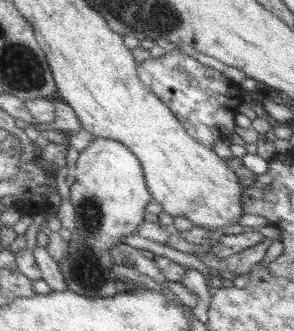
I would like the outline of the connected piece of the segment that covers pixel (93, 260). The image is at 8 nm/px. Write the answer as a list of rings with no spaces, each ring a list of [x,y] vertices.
[[[95,137],[87,145],[87,149],[79,152],[79,159],[71,174],[75,181],[71,185],[71,195],[68,199],[75,211],[76,233],[72,233],[71,241],[68,242],[68,256],[59,264],[61,275],[66,280],[67,288],[76,294],[83,294],[87,297],[113,297],[119,292],[119,279],[111,271],[115,262],[110,256],[110,249],[119,243],[121,237],[133,235],[134,231],[144,222],[146,206],[152,201],[145,177],[143,177],[141,163],[125,145],[113,139]]]

